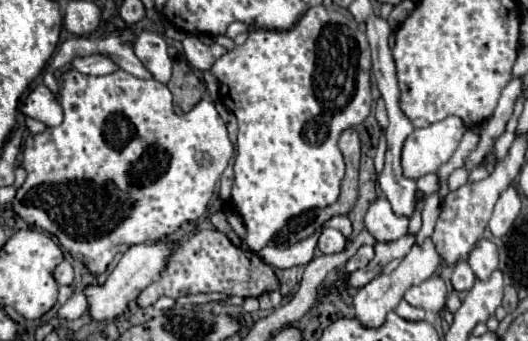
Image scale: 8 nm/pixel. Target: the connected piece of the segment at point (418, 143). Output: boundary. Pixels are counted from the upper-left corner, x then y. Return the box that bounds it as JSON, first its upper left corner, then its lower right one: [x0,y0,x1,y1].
[403,117,465,179]

